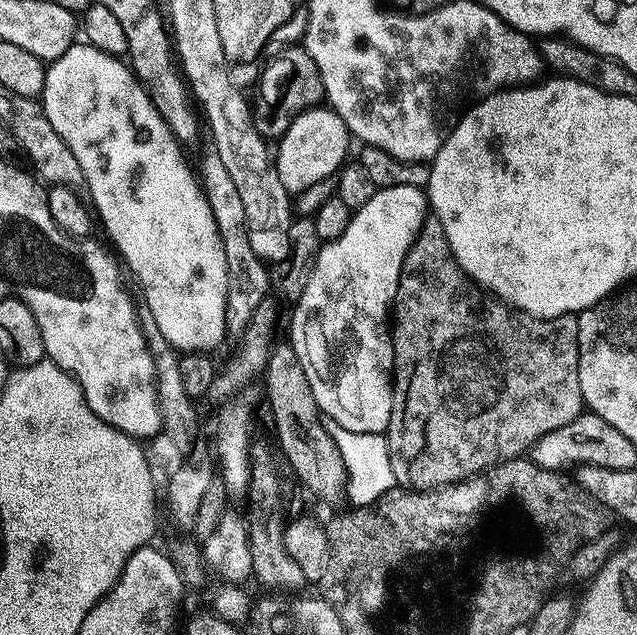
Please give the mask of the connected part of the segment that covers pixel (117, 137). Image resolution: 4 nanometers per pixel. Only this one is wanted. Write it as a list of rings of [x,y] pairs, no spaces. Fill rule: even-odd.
[[[74,44],[70,50],[63,52],[63,56],[48,63],[45,90],[40,94],[39,101],[45,107],[47,120],[51,120],[51,128],[63,136],[75,160],[79,160],[92,209],[100,225],[101,222],[105,225],[113,241],[112,249],[123,262],[125,257],[130,272],[137,277],[145,293],[143,304],[151,308],[151,316],[155,316],[159,332],[167,336],[178,352],[213,352],[227,338],[225,305],[228,274],[223,240],[219,236],[215,216],[211,216],[211,204],[207,204],[198,175],[181,155],[182,143],[169,131],[163,116],[159,116],[155,104],[149,99],[148,89],[121,61],[120,57],[94,46]]]

